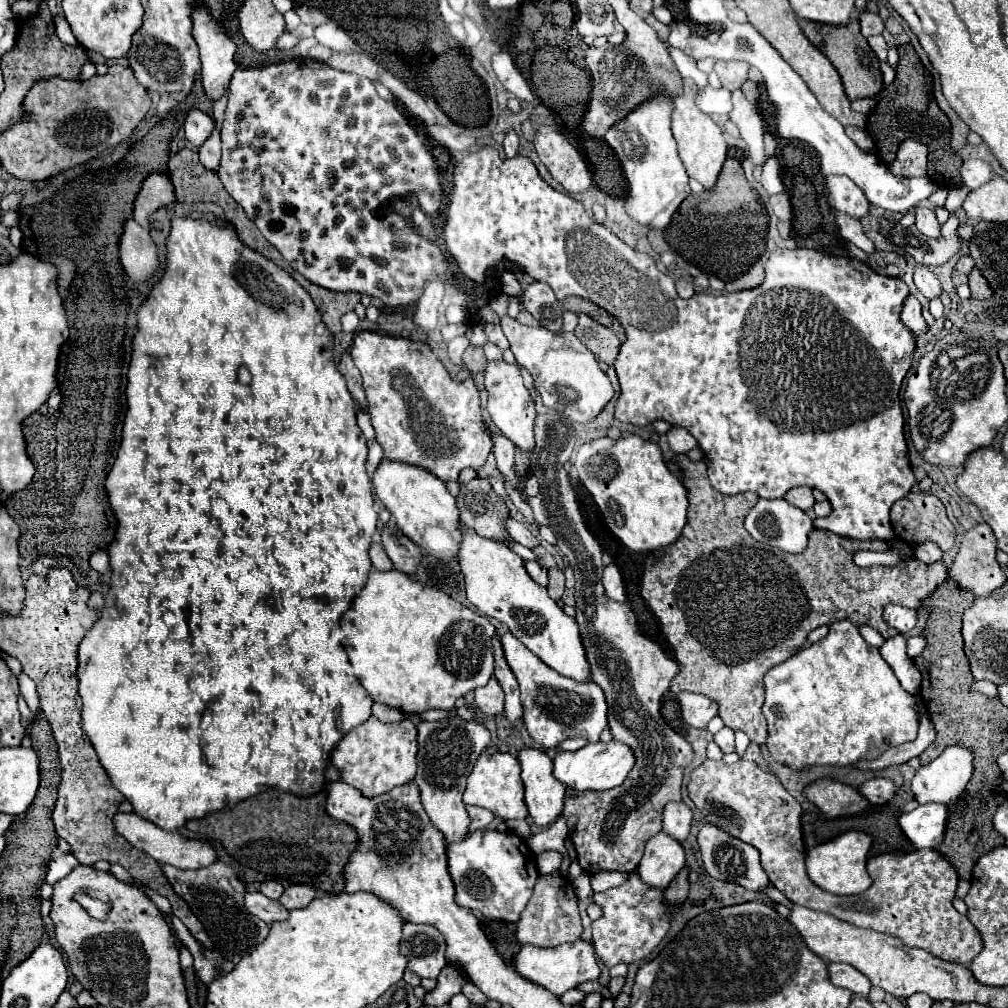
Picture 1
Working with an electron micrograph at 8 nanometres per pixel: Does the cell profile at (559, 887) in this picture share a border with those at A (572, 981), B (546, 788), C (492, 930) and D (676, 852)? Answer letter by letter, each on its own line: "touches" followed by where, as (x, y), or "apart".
A: touches (550, 947)
B: apart
C: touches (516, 937)
D: apart

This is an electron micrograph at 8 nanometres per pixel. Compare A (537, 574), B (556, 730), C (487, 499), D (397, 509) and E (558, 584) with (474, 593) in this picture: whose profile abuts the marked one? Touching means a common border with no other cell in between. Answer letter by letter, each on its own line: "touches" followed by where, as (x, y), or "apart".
A: touches (536, 583)
B: touches (543, 660)
C: touches (480, 534)
D: touches (459, 541)
E: touches (552, 598)

